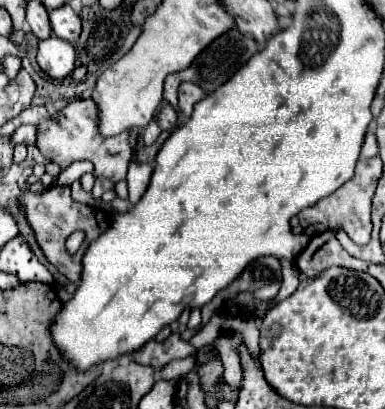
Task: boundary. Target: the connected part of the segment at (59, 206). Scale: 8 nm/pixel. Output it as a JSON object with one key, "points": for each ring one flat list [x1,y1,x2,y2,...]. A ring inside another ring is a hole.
{"points":[[53,186,51,190,47,190,45,194,35,194,35,192,23,192,19,196,19,206,25,210,25,218,29,222,29,226,35,232,35,240,39,244,39,248,43,250,45,258,73,284,79,284,81,278,81,258,89,246,91,240,95,240,101,234,101,228,97,224,97,216,95,210,87,204,79,204,71,200,71,190,67,186],[73,232,85,232,85,240,81,244,81,248,77,250,77,254,69,254,65,250,65,240,73,234]]}

